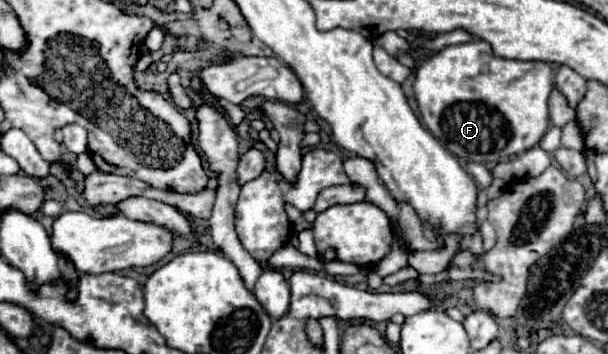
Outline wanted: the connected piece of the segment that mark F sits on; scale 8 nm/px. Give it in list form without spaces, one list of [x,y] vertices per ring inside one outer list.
[[[483,40],[447,46],[415,70],[413,92],[423,124],[449,152],[467,162],[495,164],[533,148],[549,128],[547,98],[553,70],[547,62],[497,58]]]

